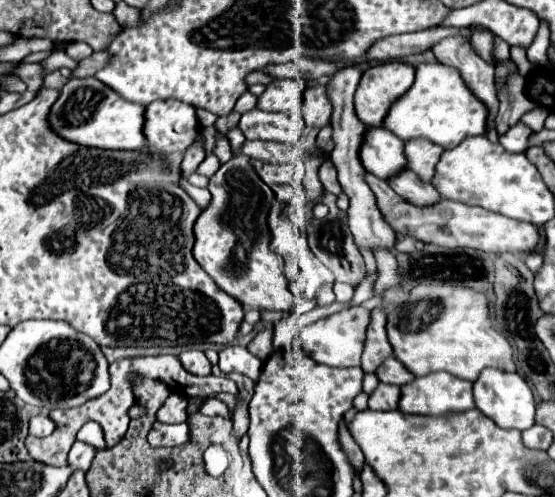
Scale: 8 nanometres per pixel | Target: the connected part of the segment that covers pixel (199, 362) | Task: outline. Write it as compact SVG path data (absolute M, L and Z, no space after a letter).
M188 350L188 352L182 352L178 358L180 358L182 366L184 366L190 374L196 374L196 376L208 376L208 374L212 372L210 360L208 360L206 354L200 352L200 350Z

